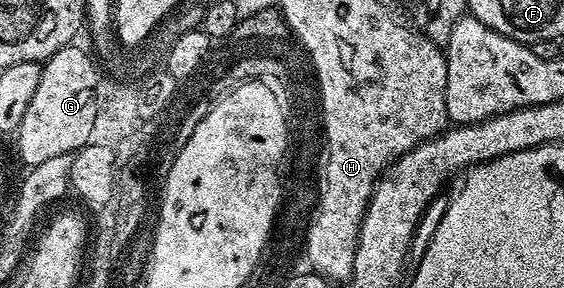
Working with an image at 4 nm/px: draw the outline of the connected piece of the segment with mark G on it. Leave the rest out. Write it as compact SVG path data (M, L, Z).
M71 43L52 54L42 65L36 95L32 95L32 103L28 103L24 119L16 130L18 153L26 164L24 166L33 167L46 159L73 154L82 148L85 139L91 134L96 120L94 109L97 106L100 74L94 66L95 58L89 55L78 43Z

